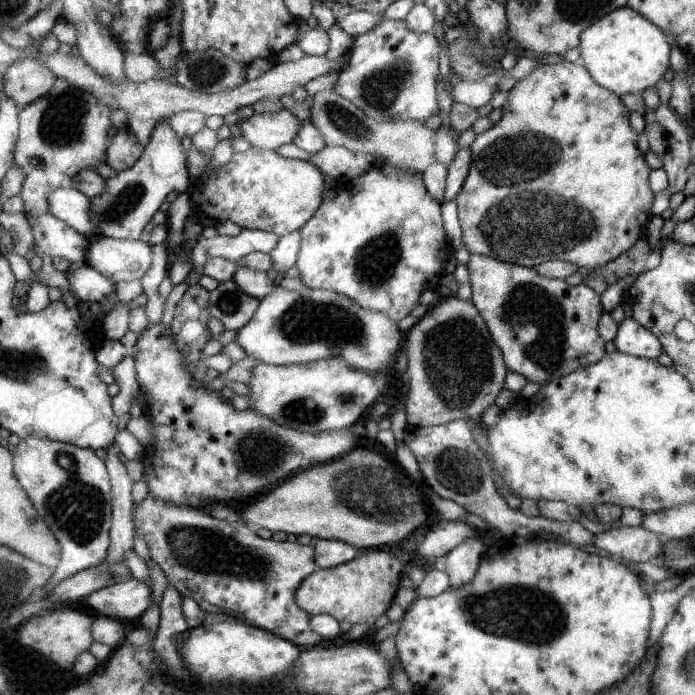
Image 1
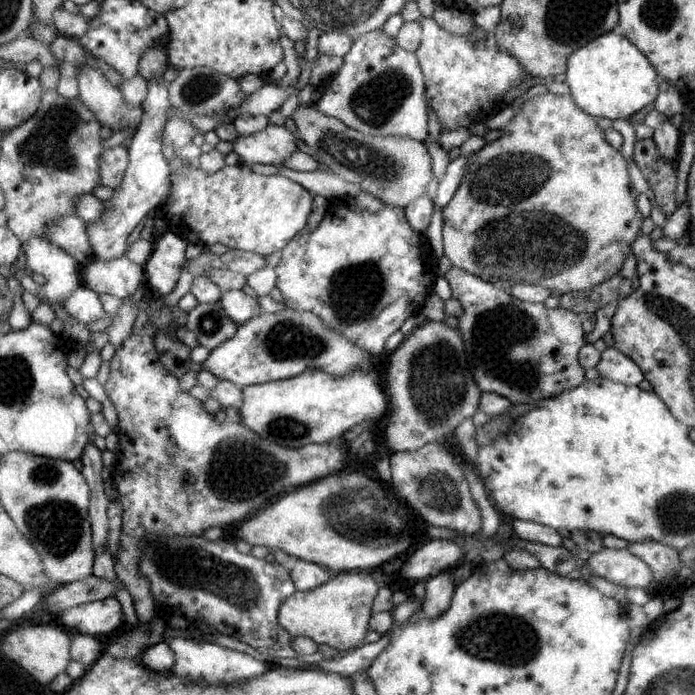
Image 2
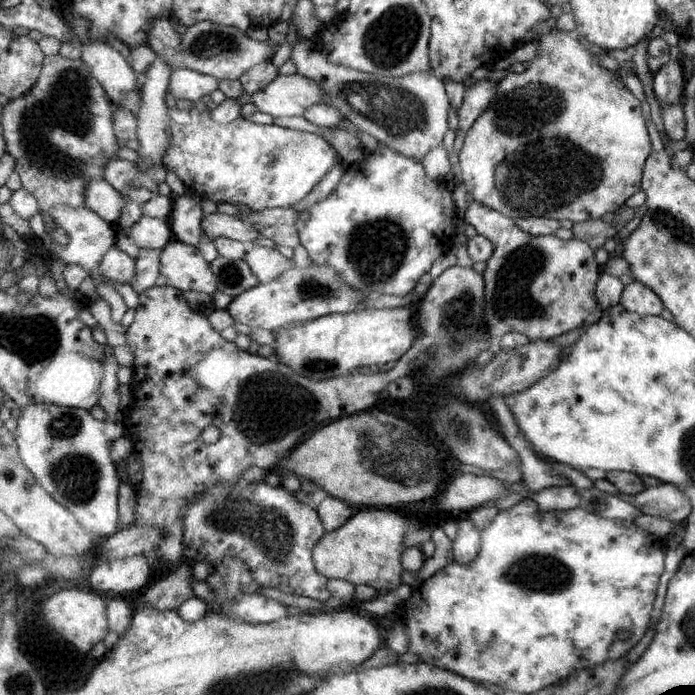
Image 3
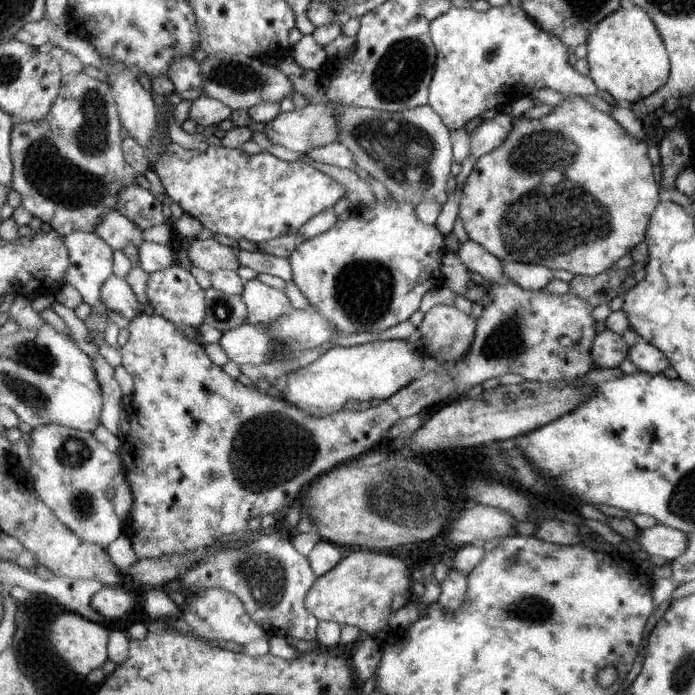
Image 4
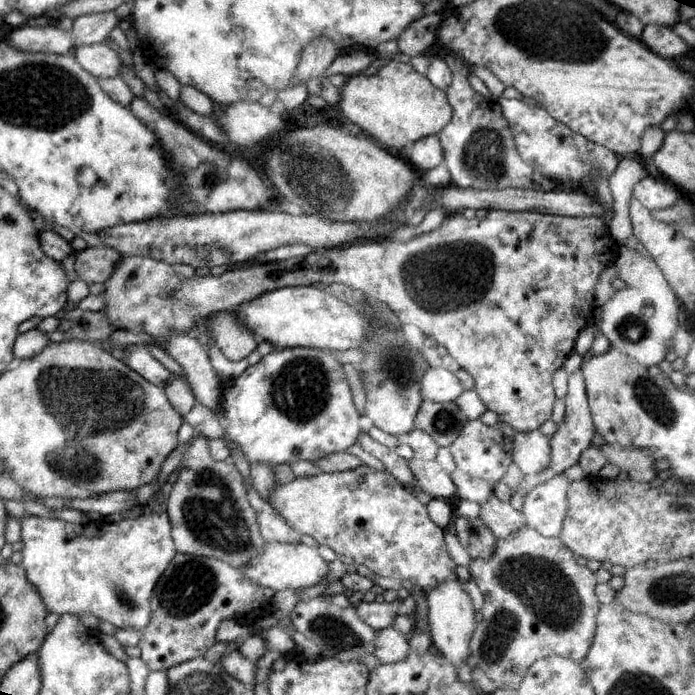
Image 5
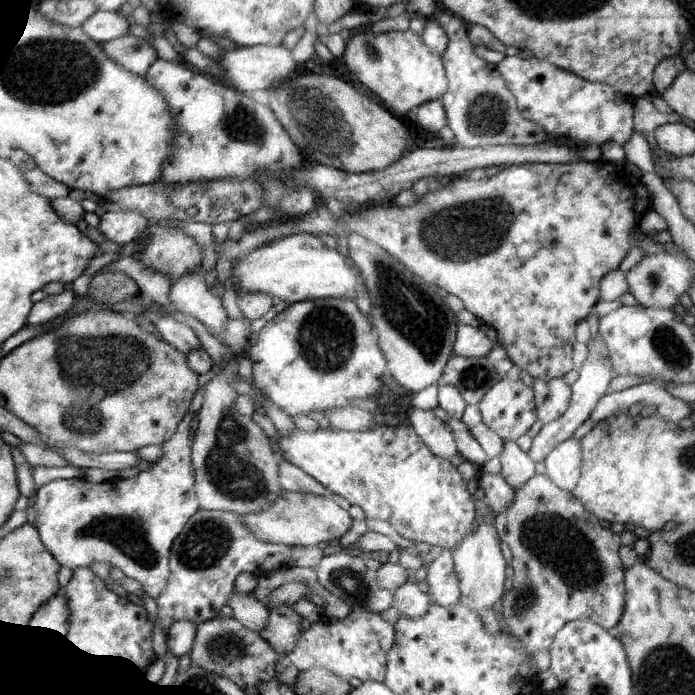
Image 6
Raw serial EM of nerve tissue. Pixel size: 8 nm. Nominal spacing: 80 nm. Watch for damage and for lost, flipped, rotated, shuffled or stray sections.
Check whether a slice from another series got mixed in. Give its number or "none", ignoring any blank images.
none

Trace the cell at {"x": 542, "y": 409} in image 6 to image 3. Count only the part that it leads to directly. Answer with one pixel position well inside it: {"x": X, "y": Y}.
{"x": 119, "y": 268}

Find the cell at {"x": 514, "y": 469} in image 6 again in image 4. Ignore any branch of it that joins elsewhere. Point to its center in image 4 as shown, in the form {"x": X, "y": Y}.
{"x": 117, "y": 230}

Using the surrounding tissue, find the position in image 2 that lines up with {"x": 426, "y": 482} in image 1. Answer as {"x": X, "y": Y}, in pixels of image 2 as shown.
{"x": 404, "y": 503}

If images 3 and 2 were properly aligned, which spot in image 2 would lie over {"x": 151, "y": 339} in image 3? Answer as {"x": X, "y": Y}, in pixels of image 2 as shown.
{"x": 127, "y": 391}

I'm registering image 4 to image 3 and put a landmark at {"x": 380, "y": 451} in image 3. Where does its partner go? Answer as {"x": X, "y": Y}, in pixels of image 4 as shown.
{"x": 376, "y": 493}

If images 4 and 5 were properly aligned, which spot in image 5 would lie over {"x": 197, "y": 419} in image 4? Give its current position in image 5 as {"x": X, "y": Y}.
{"x": 508, "y": 329}

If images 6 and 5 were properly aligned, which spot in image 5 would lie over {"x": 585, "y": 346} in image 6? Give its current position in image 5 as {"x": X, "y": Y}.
{"x": 562, "y": 396}

